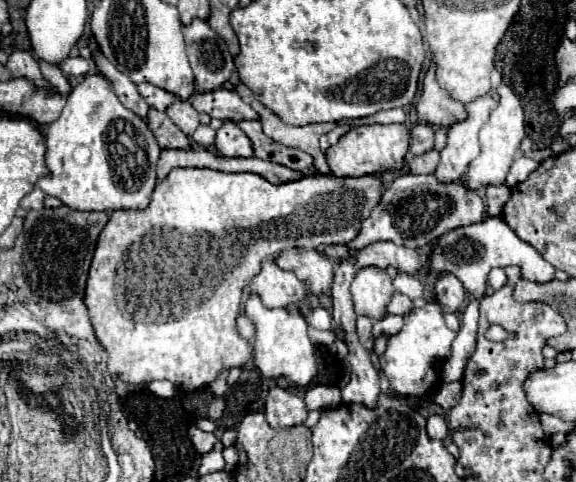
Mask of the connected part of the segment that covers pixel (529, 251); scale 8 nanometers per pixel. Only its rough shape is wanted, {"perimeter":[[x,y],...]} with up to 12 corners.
{"perimeter":[[502,216],[452,230],[432,252],[480,300],[488,272],[516,264],[524,280],[554,268]]}

